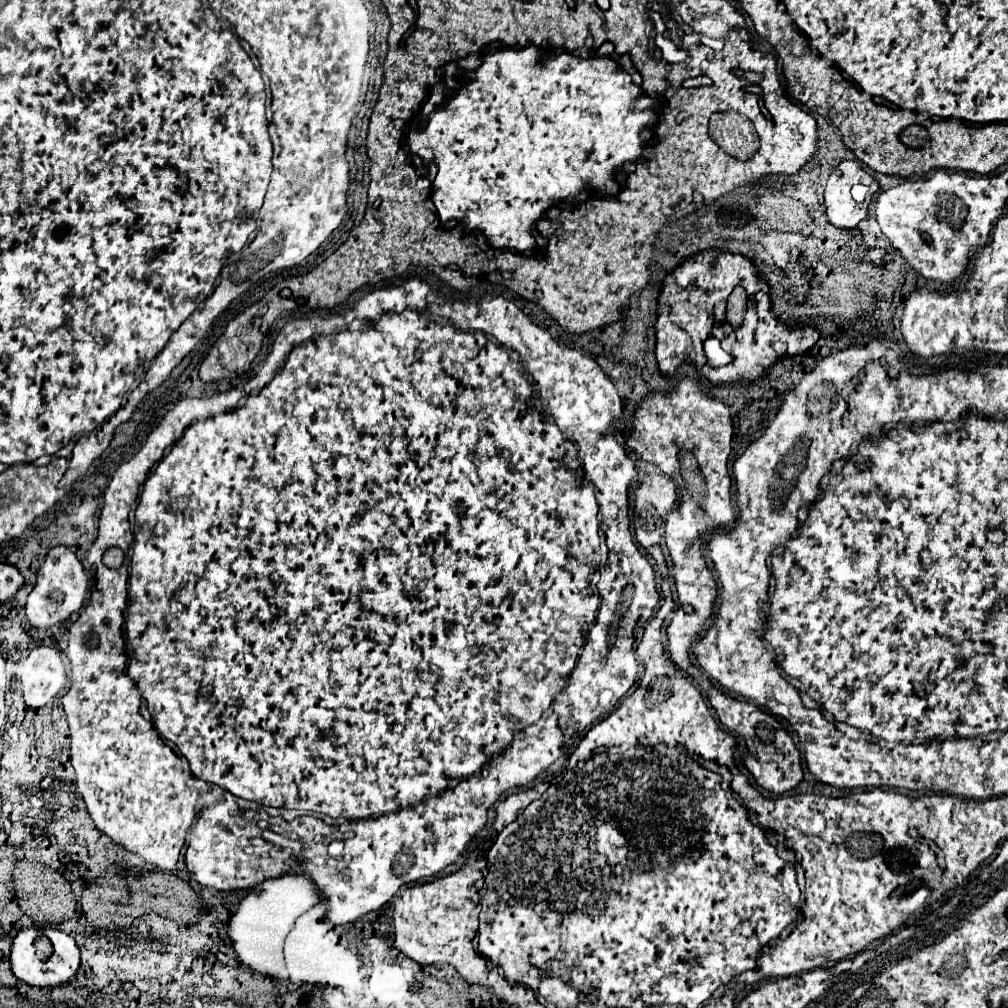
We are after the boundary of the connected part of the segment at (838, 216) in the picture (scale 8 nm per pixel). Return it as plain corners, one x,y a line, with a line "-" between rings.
844,160
844,162
840,162
832,170
832,174
828,178
828,184
826,184
826,192
824,192
826,208
828,208
826,214
828,214
830,224
834,224
838,228
844,228
844,230
856,228
856,224
866,218
868,204
870,204
872,194
876,190
878,190
876,178
872,178
868,172
864,172
856,160

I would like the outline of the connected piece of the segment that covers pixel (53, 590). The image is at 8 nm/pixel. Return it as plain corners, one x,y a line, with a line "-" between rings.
54,546
44,564
38,570
38,580
34,590
28,596
26,602
26,616
28,622
34,626
56,626
64,620
68,620
74,612
78,612
84,604
84,598
87,598
89,592
89,577
82,563
78,560
75,552
66,546

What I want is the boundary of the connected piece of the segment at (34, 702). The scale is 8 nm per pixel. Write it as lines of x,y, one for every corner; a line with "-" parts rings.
36,648
22,660
20,686
28,706
42,708
52,702
66,684
66,668
54,648

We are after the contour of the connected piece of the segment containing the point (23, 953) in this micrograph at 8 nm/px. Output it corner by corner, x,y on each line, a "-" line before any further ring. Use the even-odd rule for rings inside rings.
24,928
24,930
16,932
16,936
12,940
10,968
18,980
22,980
30,986
60,986
60,984
64,984
76,976
76,972
80,968
80,948
76,946
74,938
62,930
56,930
56,928
-
38,936
48,936
52,946
54,946
54,952
48,960
40,960
34,952
34,940

